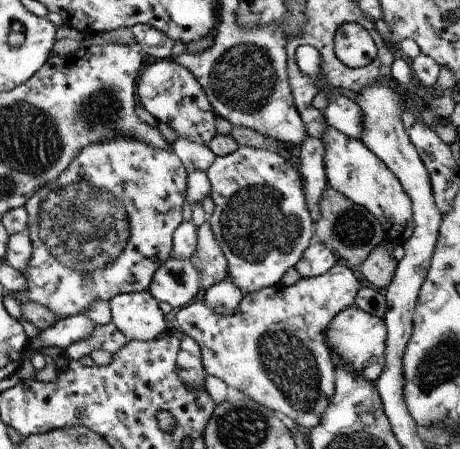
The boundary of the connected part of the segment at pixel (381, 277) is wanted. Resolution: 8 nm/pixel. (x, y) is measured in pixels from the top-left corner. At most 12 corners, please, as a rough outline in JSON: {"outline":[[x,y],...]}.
{"outline":[[381,244],[361,262],[358,275],[376,289],[393,280],[398,260]]}

